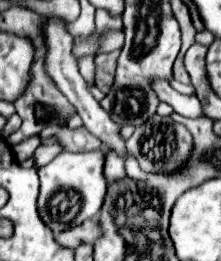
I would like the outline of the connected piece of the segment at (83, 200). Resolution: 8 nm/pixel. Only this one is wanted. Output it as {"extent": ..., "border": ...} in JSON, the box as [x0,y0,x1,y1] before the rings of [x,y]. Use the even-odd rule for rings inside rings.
{"extent":[38,150,106,234],"border":[[[104,150],[92,152],[60,152],[50,164],[38,170],[40,174],[40,196],[38,212],[56,234],[64,228],[82,224],[88,218],[98,216],[104,198],[106,198],[106,180],[104,180]]]}

